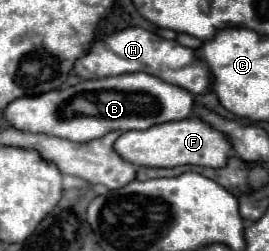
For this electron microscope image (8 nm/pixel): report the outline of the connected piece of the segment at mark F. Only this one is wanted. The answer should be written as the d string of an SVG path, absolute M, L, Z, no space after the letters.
M189 117L149 127L149 131L121 133L121 137L115 143L115 149L125 161L131 161L137 167L177 167L177 165L225 167L233 145L223 131L217 131L201 117Z

